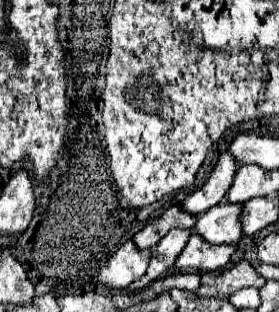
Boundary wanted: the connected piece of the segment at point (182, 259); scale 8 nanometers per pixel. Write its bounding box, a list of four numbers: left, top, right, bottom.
[174,233,236,273]

